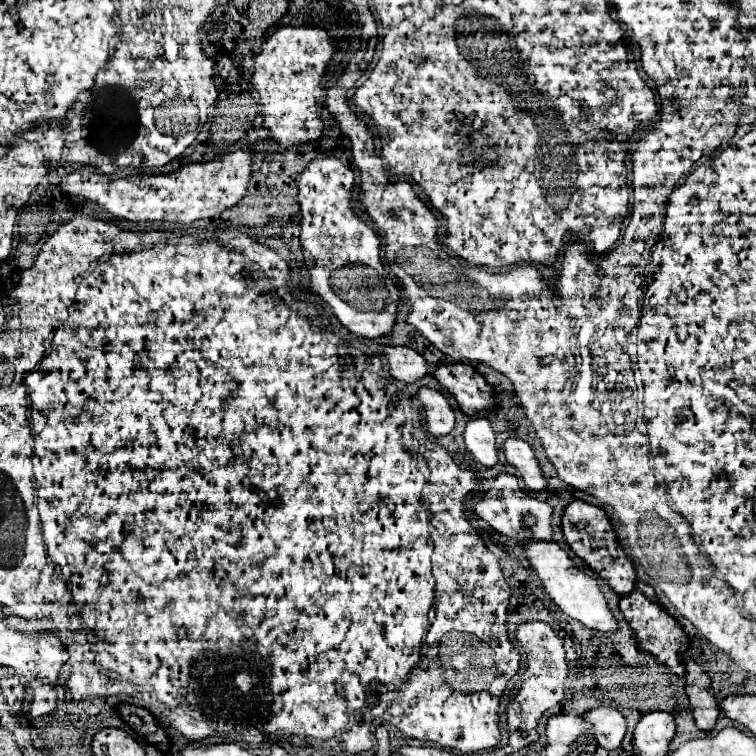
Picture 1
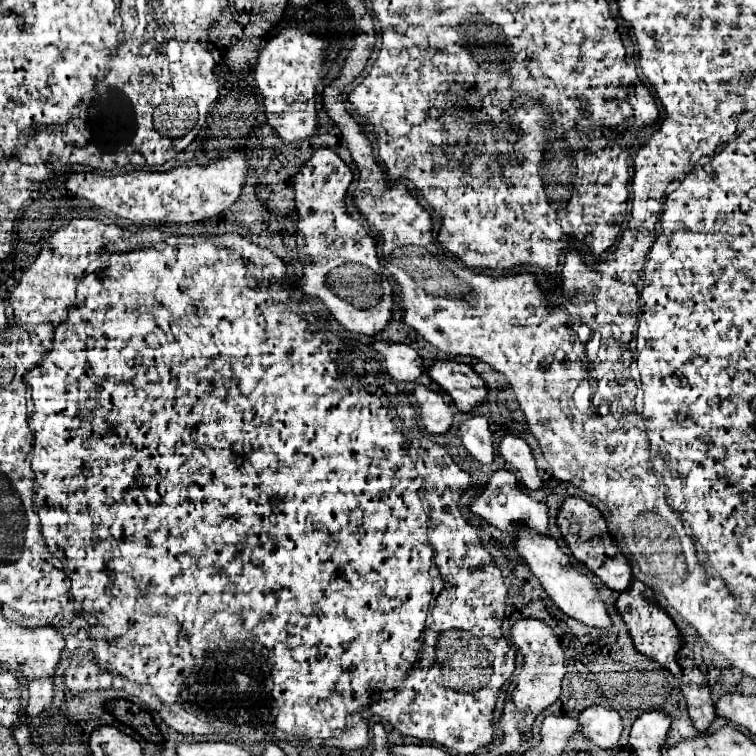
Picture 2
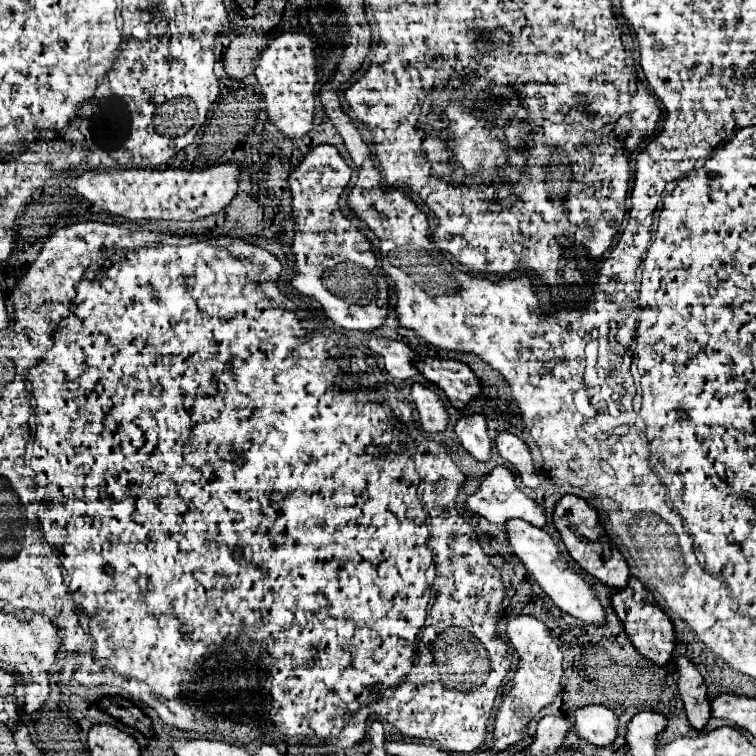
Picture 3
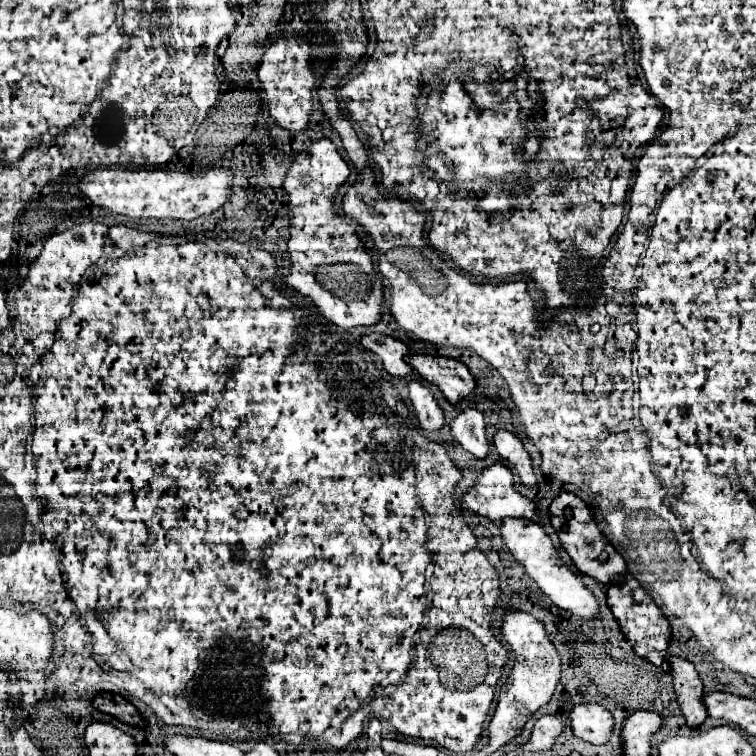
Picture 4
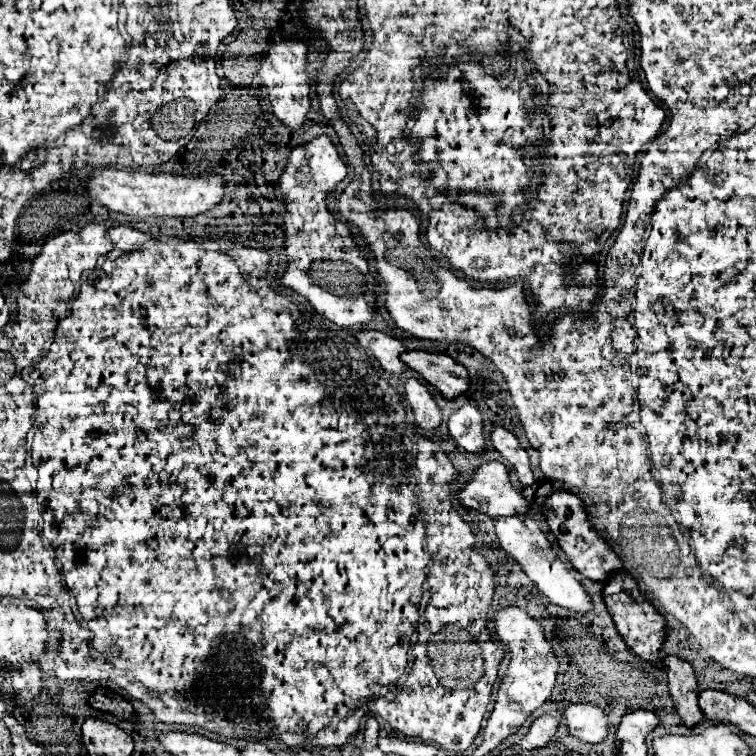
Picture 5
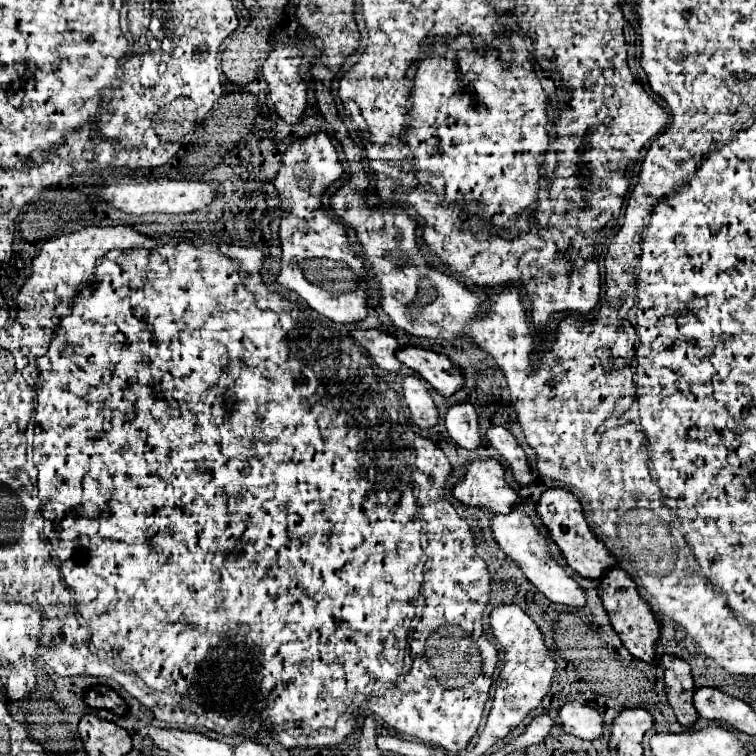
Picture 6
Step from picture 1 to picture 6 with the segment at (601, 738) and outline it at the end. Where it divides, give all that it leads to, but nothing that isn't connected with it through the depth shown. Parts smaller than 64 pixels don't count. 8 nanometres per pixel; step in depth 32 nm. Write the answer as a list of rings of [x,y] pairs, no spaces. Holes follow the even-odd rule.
[[[566,702],[558,710],[558,722],[566,734],[582,740],[596,740],[602,734],[602,716],[586,704]]]

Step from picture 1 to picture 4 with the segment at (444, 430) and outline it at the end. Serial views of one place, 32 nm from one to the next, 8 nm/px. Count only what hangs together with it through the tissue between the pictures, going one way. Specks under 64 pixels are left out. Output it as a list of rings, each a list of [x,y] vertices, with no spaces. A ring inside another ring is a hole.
[[[410,380],[408,382],[408,396],[414,408],[414,414],[418,418],[420,428],[424,430],[440,430],[444,424],[444,414],[442,408],[438,406],[438,402],[434,400],[432,392],[418,380]]]

